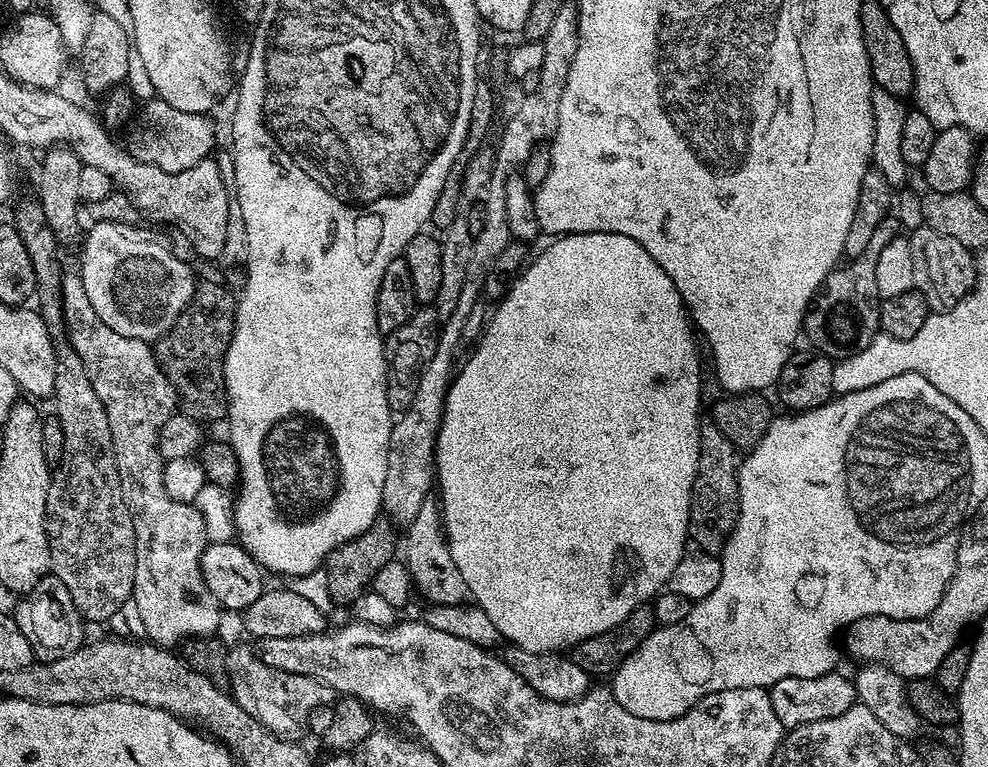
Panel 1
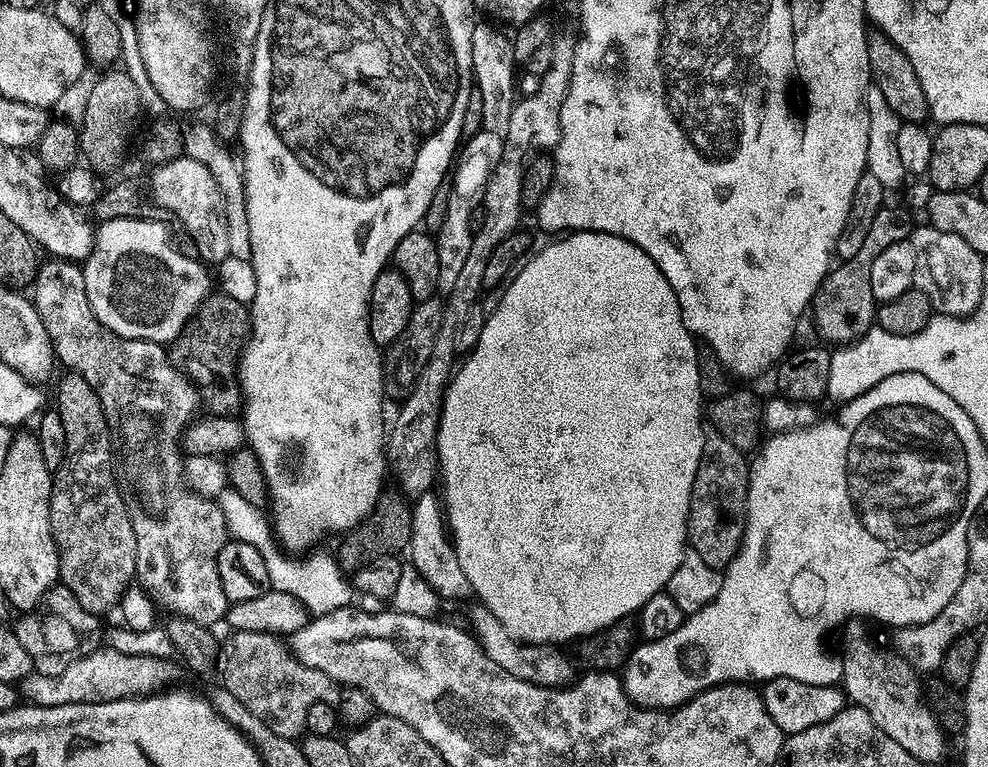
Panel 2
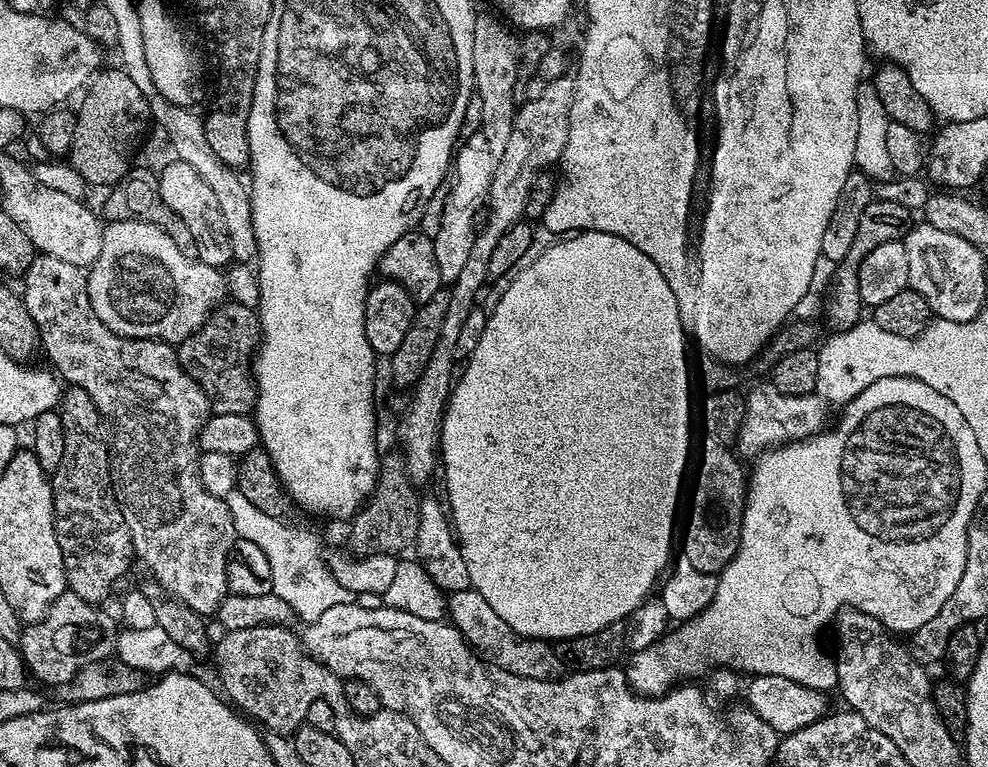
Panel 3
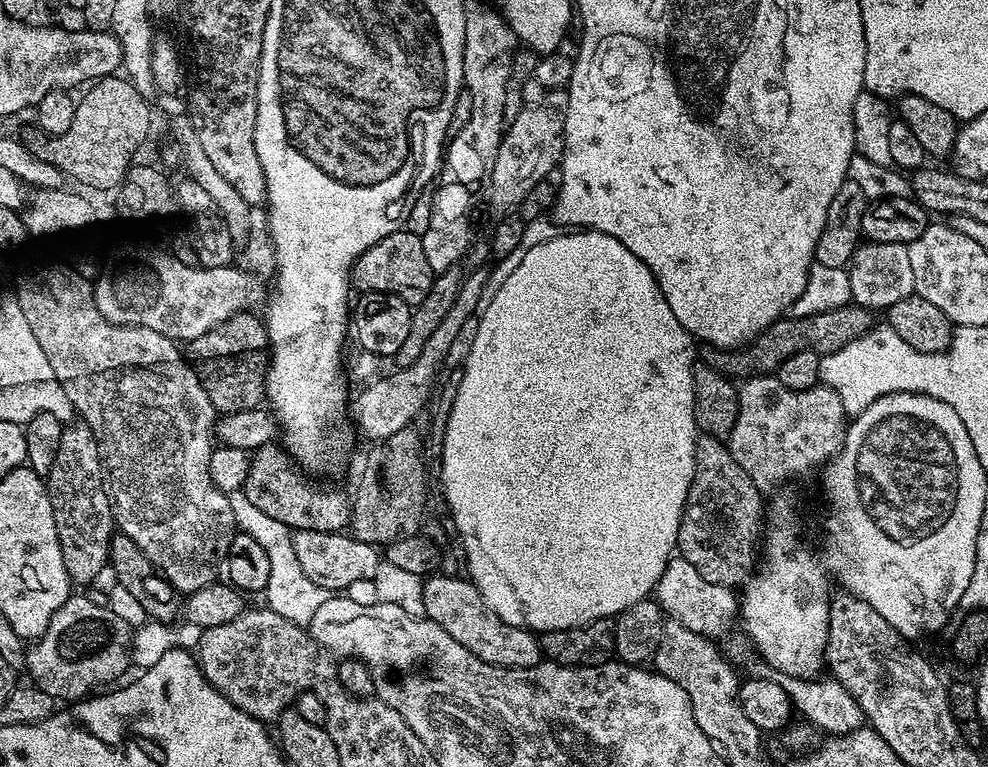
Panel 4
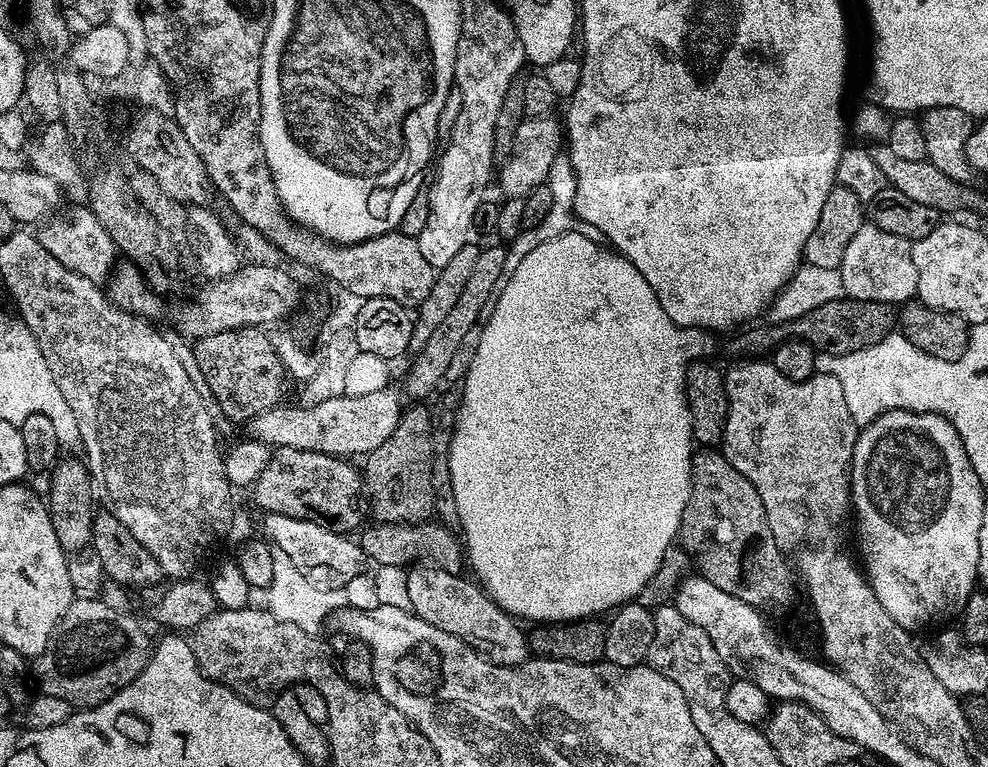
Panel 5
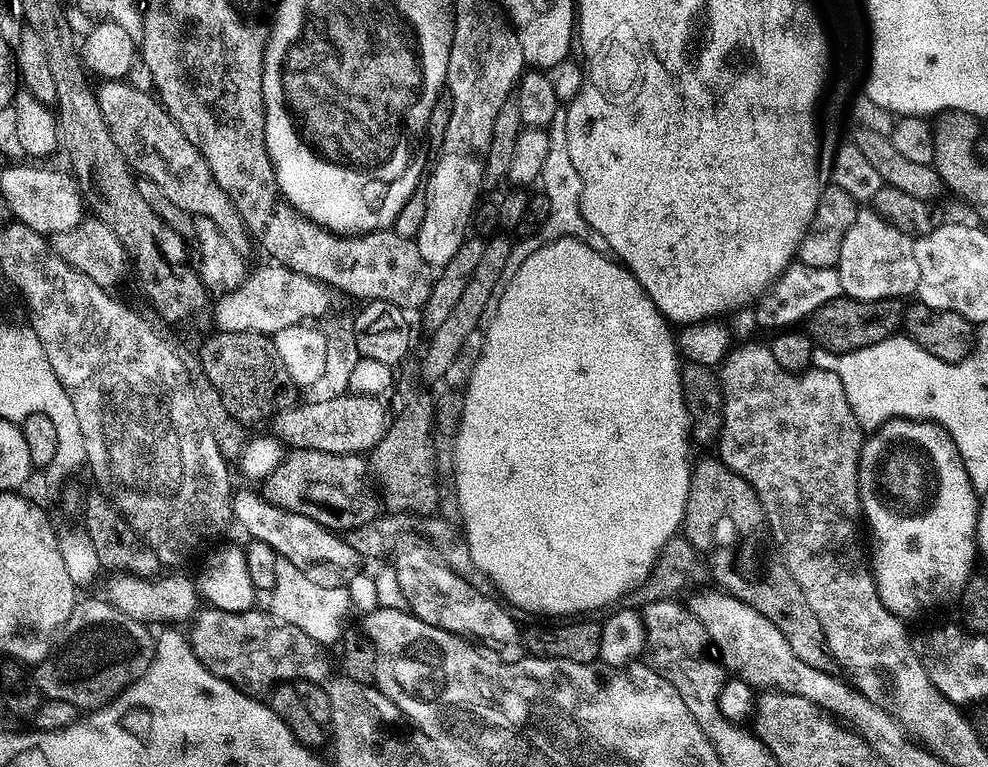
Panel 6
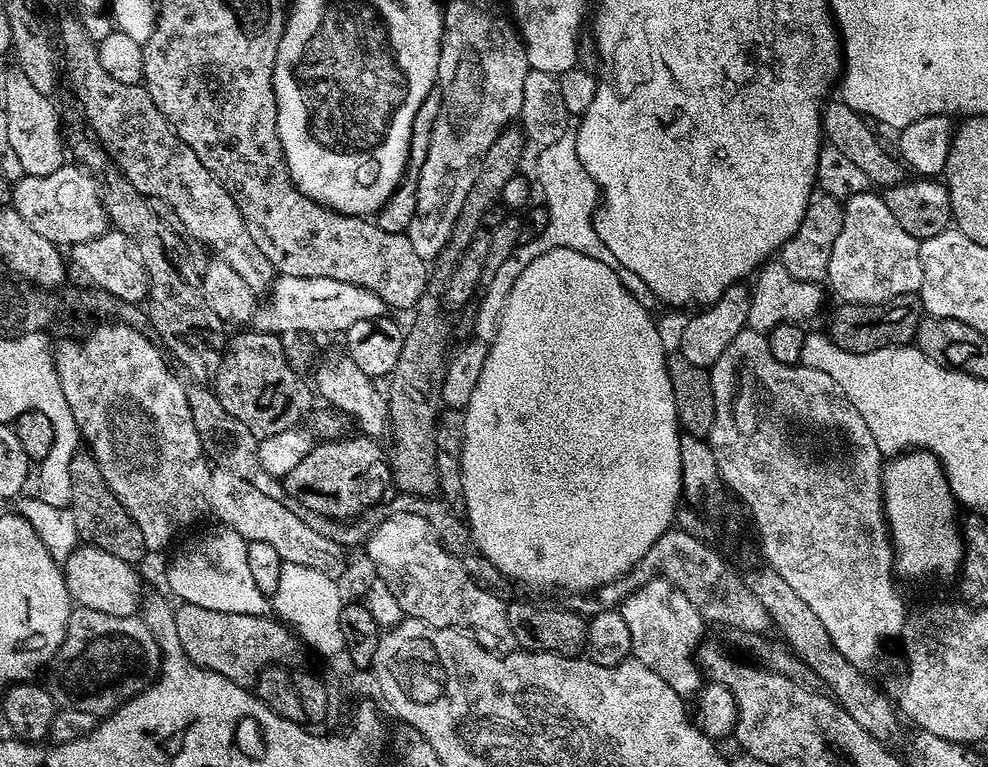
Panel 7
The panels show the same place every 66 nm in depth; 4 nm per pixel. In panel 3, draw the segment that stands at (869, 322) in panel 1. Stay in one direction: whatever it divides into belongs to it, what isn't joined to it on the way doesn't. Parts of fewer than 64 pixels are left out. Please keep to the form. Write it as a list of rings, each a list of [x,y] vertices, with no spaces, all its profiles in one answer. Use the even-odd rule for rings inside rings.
[[[877,199],[868,205],[862,213],[860,225],[854,228],[856,237],[852,243],[852,248],[843,260],[839,261],[836,277],[832,280],[832,293],[826,296],[826,303],[822,308],[822,316],[828,319],[828,324],[832,330],[843,330],[853,328],[861,323],[863,312],[866,312],[864,298],[860,293],[860,264],[866,258],[870,250],[882,246],[891,240],[903,241],[909,230],[914,227],[914,212],[907,209],[898,202],[892,202],[884,199]]]

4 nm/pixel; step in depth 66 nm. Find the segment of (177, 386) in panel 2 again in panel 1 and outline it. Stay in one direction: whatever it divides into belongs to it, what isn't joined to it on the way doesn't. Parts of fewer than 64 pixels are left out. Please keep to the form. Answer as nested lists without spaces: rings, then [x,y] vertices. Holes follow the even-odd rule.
[[[79,274],[65,275],[61,279],[60,297],[64,303],[64,323],[70,342],[74,350],[78,350],[78,358],[86,362],[86,374],[90,374],[90,382],[94,382],[94,390],[98,390],[98,398],[102,398],[102,406],[106,406],[106,418],[110,422],[122,498],[134,522],[136,569],[131,601],[137,604],[138,611],[142,614],[145,627],[143,635],[151,643],[169,650],[197,638],[211,637],[215,633],[212,631],[220,624],[222,609],[214,594],[210,592],[210,586],[206,586],[200,569],[202,554],[210,543],[206,526],[195,503],[183,504],[170,498],[164,485],[166,462],[160,453],[160,431],[166,418],[177,415],[176,388],[161,370],[153,345],[149,341],[126,338],[118,334],[118,330],[110,330],[110,326],[106,326],[106,322],[102,322],[102,318],[94,314],[94,306],[90,306],[90,298],[86,298],[86,286],[82,286]]]

